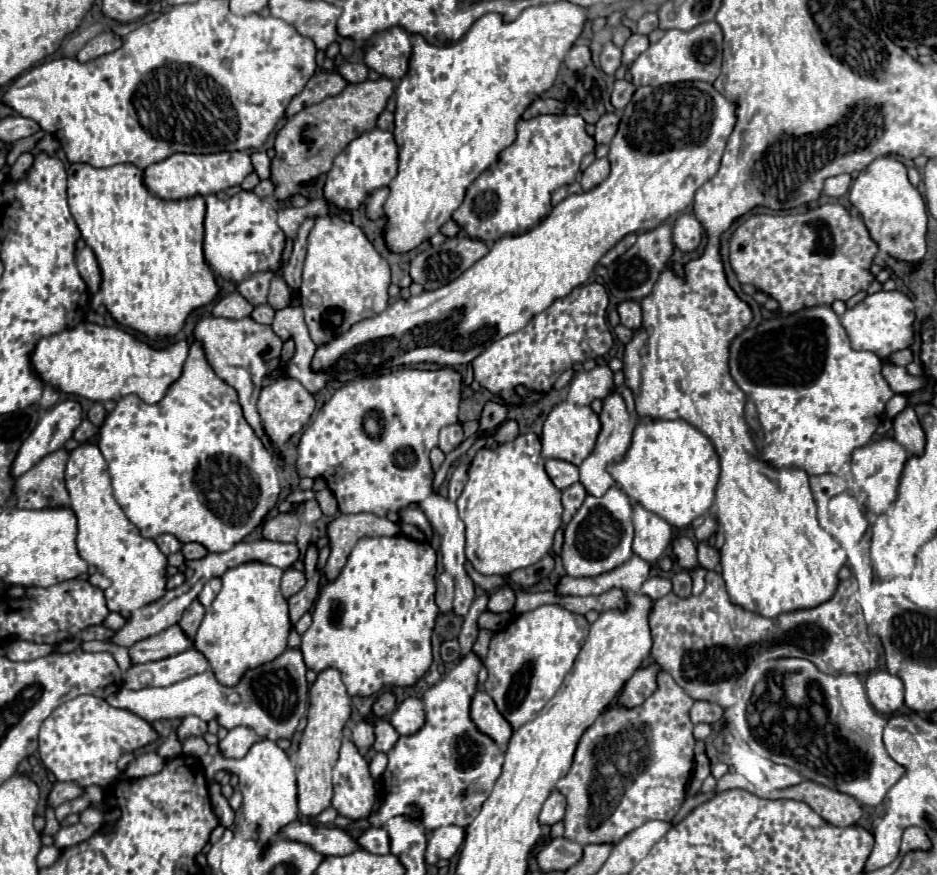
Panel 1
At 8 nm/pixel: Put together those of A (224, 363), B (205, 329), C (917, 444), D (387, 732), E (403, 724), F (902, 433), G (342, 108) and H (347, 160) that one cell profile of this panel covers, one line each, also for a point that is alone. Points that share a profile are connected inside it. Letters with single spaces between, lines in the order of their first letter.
A B
C F
D
E
G
H

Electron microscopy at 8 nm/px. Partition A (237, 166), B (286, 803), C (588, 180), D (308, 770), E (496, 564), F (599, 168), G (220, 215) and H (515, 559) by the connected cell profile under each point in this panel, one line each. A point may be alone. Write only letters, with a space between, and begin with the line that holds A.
A
B
C F
D
E H
G

